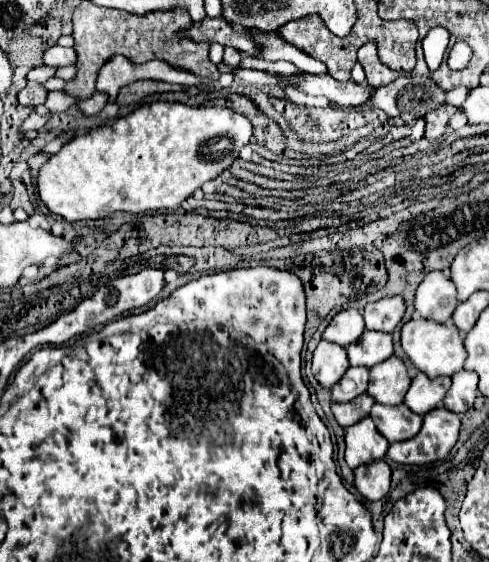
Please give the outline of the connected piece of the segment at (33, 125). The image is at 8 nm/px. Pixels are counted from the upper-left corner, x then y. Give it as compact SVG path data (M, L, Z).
M32 112L32 116L22 126L22 132L26 132L26 130L40 130L48 122L48 118L50 118L50 114L48 116L38 116L36 112Z

